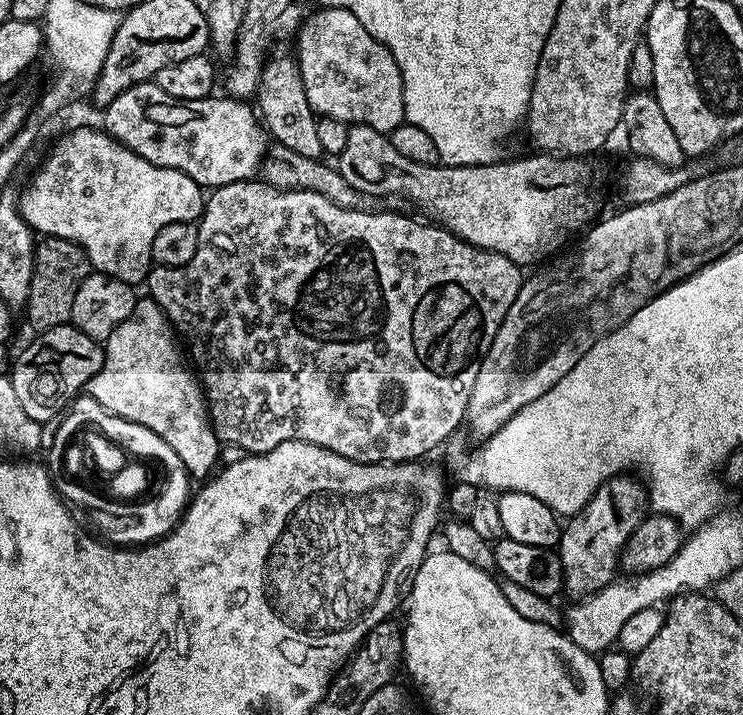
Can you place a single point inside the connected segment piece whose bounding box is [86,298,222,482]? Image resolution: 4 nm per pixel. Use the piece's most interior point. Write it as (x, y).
(144, 379)

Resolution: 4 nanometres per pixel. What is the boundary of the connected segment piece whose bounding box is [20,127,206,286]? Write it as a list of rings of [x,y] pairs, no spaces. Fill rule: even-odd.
[[[76,128],[49,150],[40,169],[29,178],[28,185],[23,185],[20,213],[33,233],[72,241],[88,255],[88,263],[95,271],[136,286],[150,271],[152,247],[154,238],[158,238],[158,230],[174,222],[190,224],[199,221],[204,212],[206,192],[194,178],[173,168],[159,168],[96,128]]]

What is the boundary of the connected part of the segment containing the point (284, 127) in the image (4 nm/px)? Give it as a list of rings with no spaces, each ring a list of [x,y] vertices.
[[[269,55],[265,59],[264,68],[260,72],[260,81],[256,87],[254,104],[267,135],[275,143],[286,146],[286,150],[294,150],[294,154],[302,154],[306,158],[315,160],[321,159],[322,153],[318,146],[316,129],[318,117],[306,98],[300,65],[295,55]]]

